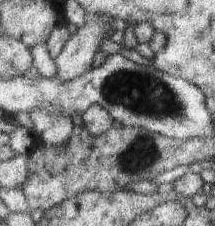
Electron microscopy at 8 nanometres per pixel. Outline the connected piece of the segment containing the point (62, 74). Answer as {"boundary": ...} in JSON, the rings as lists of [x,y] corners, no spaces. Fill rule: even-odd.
{"boundary":[[[88,16],[85,25],[73,34],[56,64],[61,82],[71,82],[93,70],[99,48],[116,31],[110,26],[111,16]]]}

